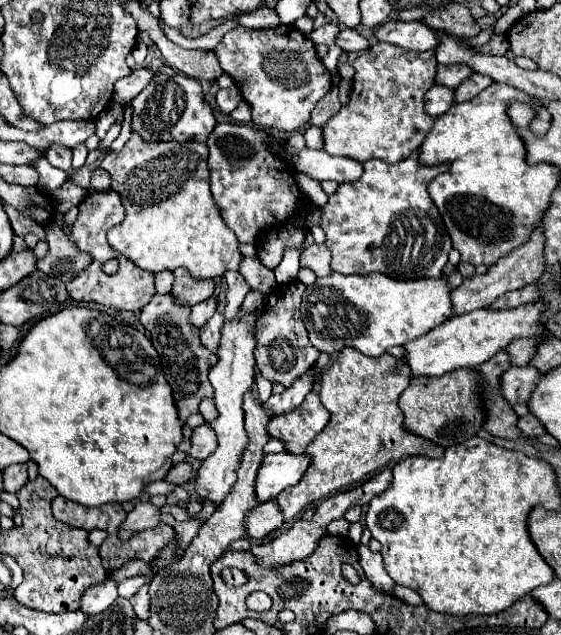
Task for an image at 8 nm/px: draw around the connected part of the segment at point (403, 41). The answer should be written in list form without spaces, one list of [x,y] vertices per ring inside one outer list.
[[[387,21],[385,25],[375,29],[375,37],[381,43],[387,41],[411,51],[429,51],[435,49],[439,43],[435,31],[421,21]]]

